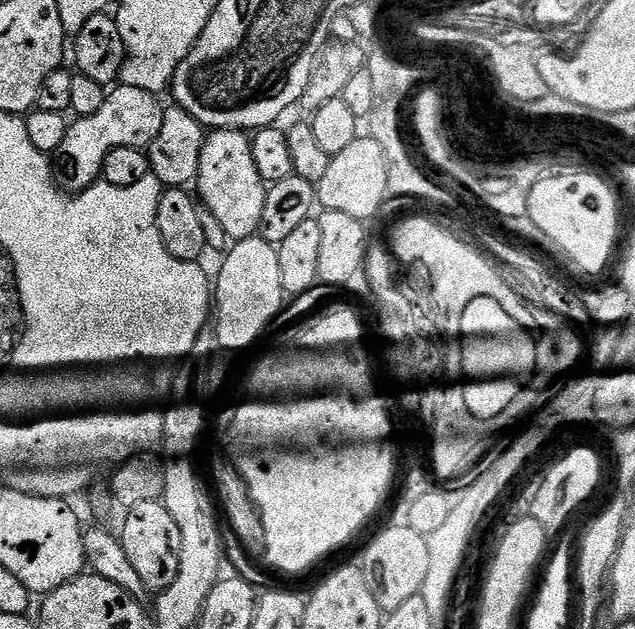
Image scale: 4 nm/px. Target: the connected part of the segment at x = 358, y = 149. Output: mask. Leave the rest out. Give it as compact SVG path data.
M358 137L354 145L332 156L330 169L326 169L326 177L322 177L318 185L318 203L324 211L346 213L350 217L371 221L383 209L384 202L389 202L389 181L388 158L382 145L371 137Z

